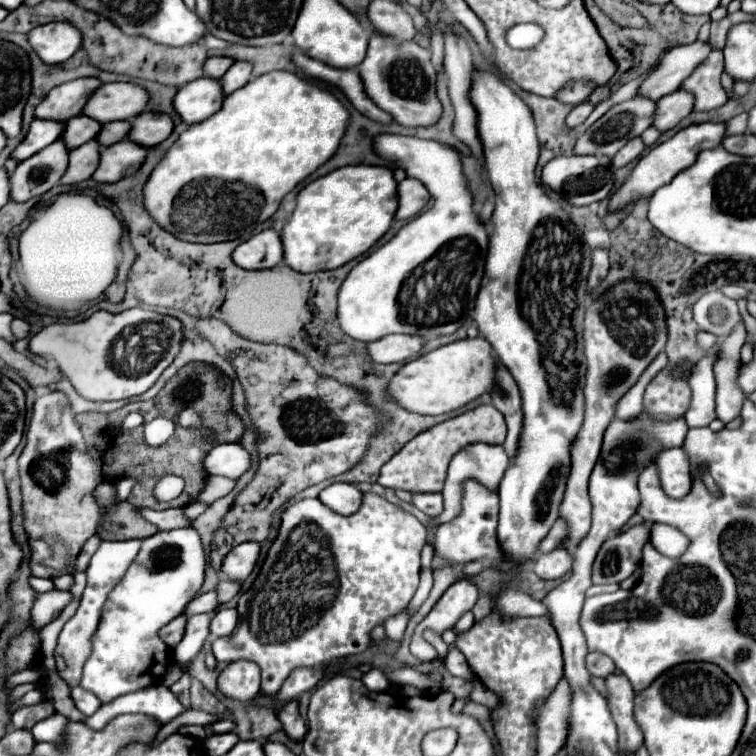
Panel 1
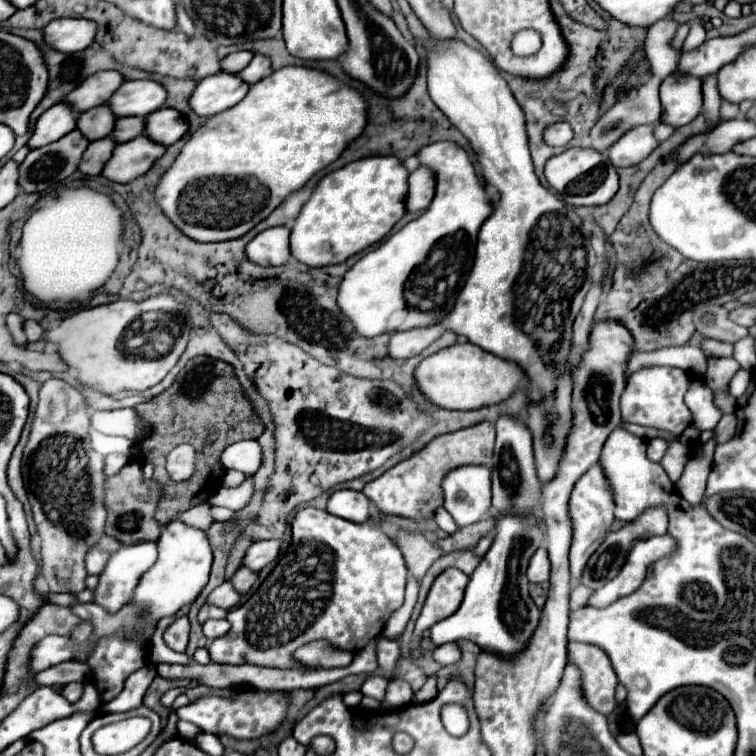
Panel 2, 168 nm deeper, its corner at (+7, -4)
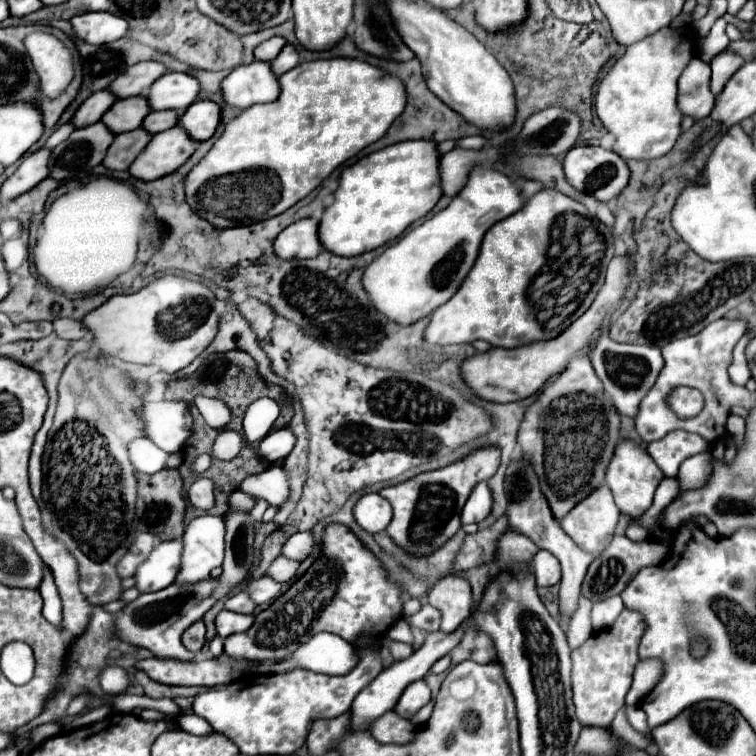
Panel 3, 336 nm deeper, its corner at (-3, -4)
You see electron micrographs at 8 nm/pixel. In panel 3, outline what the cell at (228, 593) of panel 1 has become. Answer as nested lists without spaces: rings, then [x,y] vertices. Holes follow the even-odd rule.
[[[277,557],[269,569],[267,569],[267,575],[273,577],[275,581],[283,583],[283,581],[291,581],[297,573],[297,567],[299,567],[299,561],[287,561],[285,557]]]

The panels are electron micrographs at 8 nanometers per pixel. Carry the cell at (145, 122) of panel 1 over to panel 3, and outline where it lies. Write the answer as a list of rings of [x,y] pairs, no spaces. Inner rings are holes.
[[[195,101],[179,117],[179,125],[187,129],[187,135],[193,141],[205,141],[219,125],[219,105],[211,101]]]

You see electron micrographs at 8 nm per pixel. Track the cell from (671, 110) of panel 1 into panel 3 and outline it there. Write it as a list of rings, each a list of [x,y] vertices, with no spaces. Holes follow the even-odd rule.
[[[691,59],[685,71],[679,77],[679,93],[677,93],[677,107],[685,117],[695,121],[705,119],[715,105],[715,99],[709,91],[711,81],[711,67],[701,59]]]

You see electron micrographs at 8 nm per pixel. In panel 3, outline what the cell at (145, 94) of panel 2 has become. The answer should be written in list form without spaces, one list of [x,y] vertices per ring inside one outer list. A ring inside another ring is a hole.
[[[165,73],[147,91],[151,111],[185,111],[197,97],[199,83],[185,73]]]

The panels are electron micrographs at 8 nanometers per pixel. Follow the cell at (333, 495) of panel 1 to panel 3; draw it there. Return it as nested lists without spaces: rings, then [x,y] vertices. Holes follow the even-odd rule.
[[[379,493],[363,495],[353,507],[355,521],[369,533],[383,531],[391,521],[391,505]]]

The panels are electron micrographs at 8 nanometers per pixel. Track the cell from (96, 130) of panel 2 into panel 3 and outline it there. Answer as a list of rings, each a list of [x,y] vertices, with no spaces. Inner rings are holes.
[[[129,97],[129,99],[117,99],[111,109],[101,117],[101,121],[105,123],[105,127],[119,135],[125,131],[133,131],[137,129],[143,119],[149,113],[149,105],[143,97]]]

